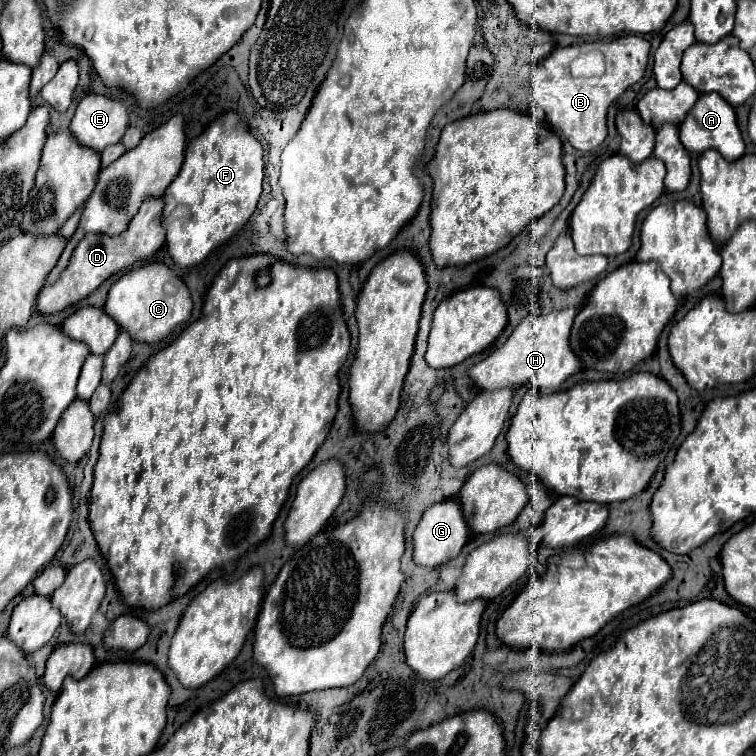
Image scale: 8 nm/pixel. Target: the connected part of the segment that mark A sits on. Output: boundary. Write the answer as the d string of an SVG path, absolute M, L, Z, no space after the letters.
M718 93L700 95L698 103L690 109L684 123L680 125L680 141L688 151L702 153L706 149L716 149L724 159L738 159L744 155L744 141L736 125L736 113L730 103L726 103Z

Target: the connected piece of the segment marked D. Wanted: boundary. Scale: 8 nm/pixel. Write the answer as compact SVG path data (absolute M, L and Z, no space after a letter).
M162 197L146 199L140 205L138 213L128 223L128 227L118 237L86 235L86 239L82 239L78 243L78 247L74 249L72 259L70 259L68 267L60 273L58 281L40 291L38 301L36 301L36 309L42 313L58 313L58 311L78 303L80 299L88 297L108 277L130 267L138 259L144 259L144 257L150 257L152 253L156 253L165 244L165 231L162 229L162 209L164 209Z

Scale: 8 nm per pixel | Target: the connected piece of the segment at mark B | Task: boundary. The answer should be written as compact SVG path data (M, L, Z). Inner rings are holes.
M626 35L608 43L578 43L572 47L556 47L532 73L530 89L532 103L536 103L548 117L554 131L570 141L578 151L596 149L608 135L606 111L630 85L642 79L650 55L650 43L638 35ZM600 51L604 57L604 73L600 77L572 77L570 63L586 53Z

